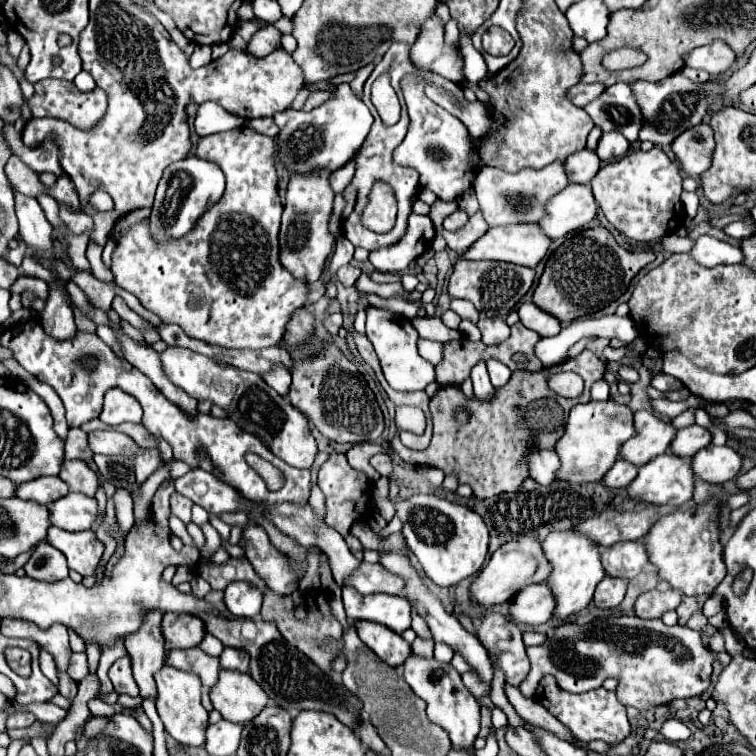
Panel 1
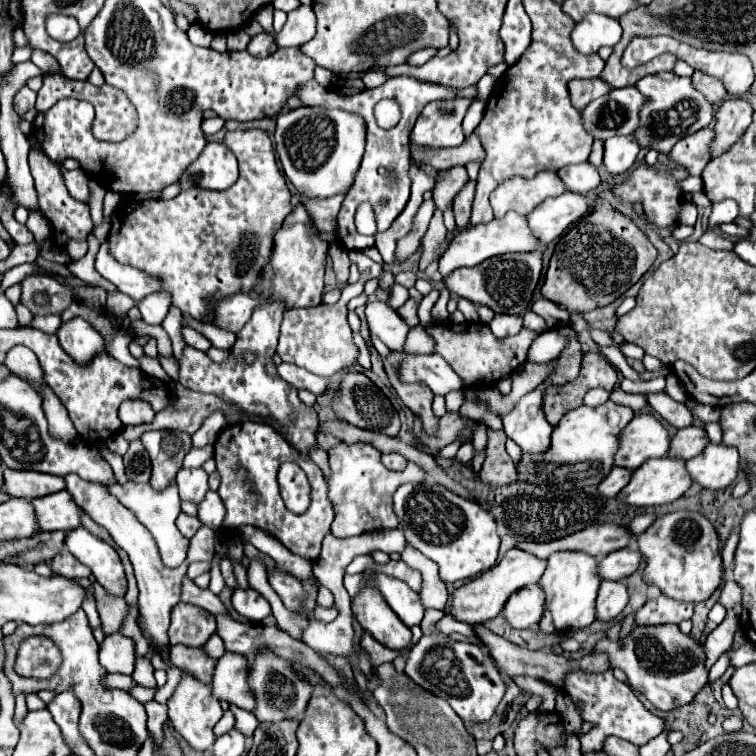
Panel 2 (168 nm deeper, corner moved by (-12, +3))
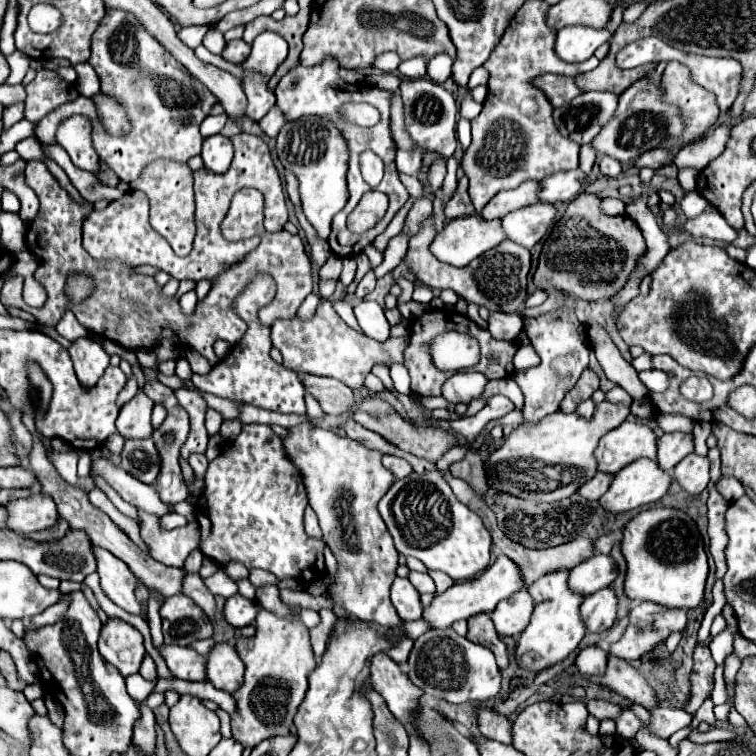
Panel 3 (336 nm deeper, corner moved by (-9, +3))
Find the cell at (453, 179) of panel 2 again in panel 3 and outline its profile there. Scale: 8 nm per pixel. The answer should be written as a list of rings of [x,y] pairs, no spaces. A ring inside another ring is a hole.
[[[439,157],[439,159],[431,165],[431,169],[429,169],[429,181],[431,181],[433,189],[439,189],[441,183],[443,183],[443,179],[445,179],[445,173],[447,173],[445,163],[447,163],[447,157]]]

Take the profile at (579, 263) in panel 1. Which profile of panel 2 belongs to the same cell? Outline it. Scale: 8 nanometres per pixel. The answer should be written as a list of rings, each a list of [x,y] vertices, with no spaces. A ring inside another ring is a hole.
[[[596,197],[594,211],[560,237],[546,273],[546,285],[542,285],[542,297],[546,295],[546,299],[570,313],[594,311],[622,297],[652,267],[656,257],[656,247],[634,221],[618,213],[602,197]]]

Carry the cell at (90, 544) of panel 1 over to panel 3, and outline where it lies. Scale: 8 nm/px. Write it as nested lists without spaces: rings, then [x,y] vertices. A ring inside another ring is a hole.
[[[93,547],[93,553],[97,557],[97,573],[101,577],[101,587],[109,595],[109,599],[127,613],[147,619],[147,611],[135,595],[137,577],[133,575],[133,571],[129,571],[129,567],[125,567],[121,559],[101,547]]]

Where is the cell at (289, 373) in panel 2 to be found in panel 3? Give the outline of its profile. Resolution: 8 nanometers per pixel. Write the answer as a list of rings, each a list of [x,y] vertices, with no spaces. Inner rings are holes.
[[[301,375],[305,391],[311,393],[323,407],[325,413],[329,415],[341,415],[351,411],[353,403],[355,403],[355,395],[353,391],[331,377],[317,377],[317,375]]]

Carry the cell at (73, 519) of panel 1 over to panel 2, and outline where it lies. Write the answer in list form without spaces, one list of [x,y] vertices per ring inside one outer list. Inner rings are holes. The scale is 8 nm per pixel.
[[[66,489],[54,495],[32,499],[32,505],[36,509],[36,517],[40,519],[42,531],[68,531],[80,527],[82,523],[84,509],[74,503],[72,495]]]

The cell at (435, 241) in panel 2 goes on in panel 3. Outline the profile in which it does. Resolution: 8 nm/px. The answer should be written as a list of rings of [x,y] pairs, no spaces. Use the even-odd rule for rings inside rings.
[[[399,173],[399,179],[401,179],[401,183],[405,185],[405,189],[407,189],[413,197],[421,197],[421,195],[423,195],[423,189],[421,189],[421,183],[417,181],[417,177],[411,177],[411,175],[405,175],[405,173]]]

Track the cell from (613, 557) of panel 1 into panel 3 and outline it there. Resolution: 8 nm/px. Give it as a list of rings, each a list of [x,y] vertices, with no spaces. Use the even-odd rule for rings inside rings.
[[[593,555],[569,571],[569,587],[587,597],[599,589],[609,587],[617,577],[615,561],[609,555]]]

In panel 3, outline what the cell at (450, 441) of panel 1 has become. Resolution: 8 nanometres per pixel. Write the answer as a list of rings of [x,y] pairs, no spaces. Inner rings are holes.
[[[585,369],[583,375],[579,377],[577,385],[565,395],[565,399],[561,401],[561,411],[563,413],[573,413],[577,409],[577,405],[585,399],[591,397],[593,391],[599,389],[599,377],[591,371],[591,369]]]

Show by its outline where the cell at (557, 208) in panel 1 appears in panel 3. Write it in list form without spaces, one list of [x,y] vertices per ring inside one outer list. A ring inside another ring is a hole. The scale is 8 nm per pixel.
[[[535,203],[501,217],[501,227],[509,241],[531,249],[555,225],[555,221],[557,221],[555,205]]]

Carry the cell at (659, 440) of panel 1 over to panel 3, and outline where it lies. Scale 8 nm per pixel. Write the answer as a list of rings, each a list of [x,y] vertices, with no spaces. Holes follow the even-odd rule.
[[[625,421],[621,423],[621,427],[609,431],[597,451],[595,451],[595,459],[597,459],[597,469],[601,473],[607,475],[615,475],[621,467],[647,457],[647,459],[655,459],[657,451],[657,437],[655,433],[643,425],[643,423],[631,423]]]

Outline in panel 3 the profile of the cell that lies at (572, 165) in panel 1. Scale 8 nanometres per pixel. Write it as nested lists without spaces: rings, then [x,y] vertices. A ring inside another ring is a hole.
[[[581,169],[573,171],[559,171],[555,175],[549,175],[541,179],[539,187],[539,203],[569,203],[579,195],[581,181],[585,179],[585,173]]]

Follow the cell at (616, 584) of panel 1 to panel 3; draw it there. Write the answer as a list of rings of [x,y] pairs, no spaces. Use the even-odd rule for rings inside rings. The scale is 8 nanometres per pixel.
[[[611,587],[601,589],[601,591],[585,597],[579,611],[581,611],[581,621],[583,621],[585,629],[591,633],[601,633],[615,623],[617,597]]]

